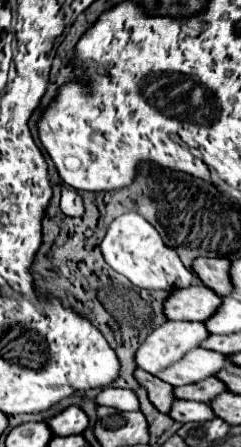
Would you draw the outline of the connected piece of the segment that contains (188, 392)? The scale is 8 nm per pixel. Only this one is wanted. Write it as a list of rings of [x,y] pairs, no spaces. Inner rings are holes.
[[[211,376],[209,380],[201,380],[197,384],[189,384],[189,386],[181,386],[175,388],[175,396],[181,400],[197,400],[197,402],[209,402],[213,398],[217,398],[221,392],[225,392],[225,384]]]

